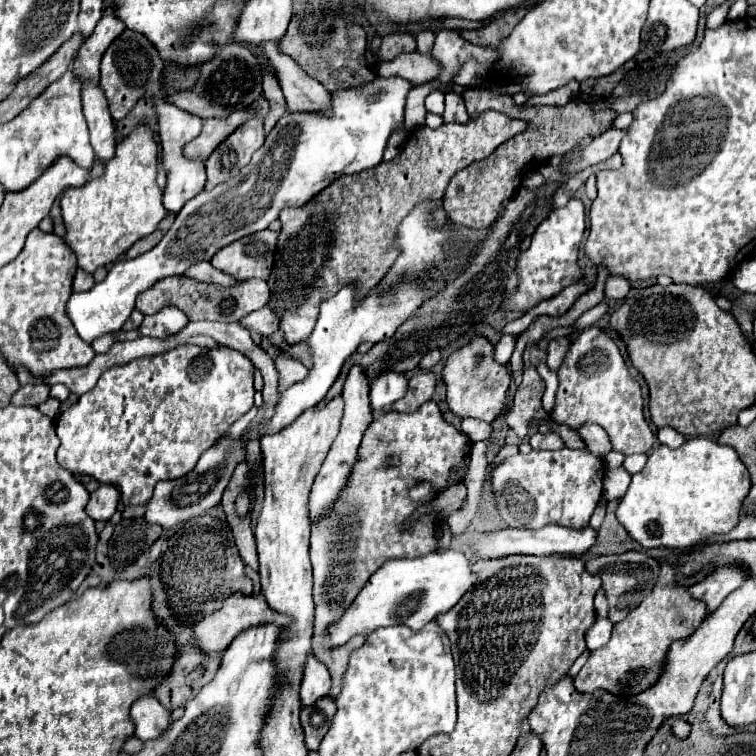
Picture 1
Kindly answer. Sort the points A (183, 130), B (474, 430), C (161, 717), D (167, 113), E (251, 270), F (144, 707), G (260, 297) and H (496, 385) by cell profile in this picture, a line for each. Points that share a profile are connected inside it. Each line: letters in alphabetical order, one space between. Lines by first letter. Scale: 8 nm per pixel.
A D
B
C F
E
G
H

